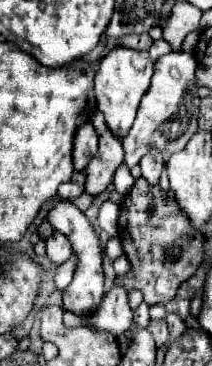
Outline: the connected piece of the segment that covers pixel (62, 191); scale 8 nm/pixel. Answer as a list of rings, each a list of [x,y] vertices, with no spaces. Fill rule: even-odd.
[[[65,182],[59,188],[59,198],[63,198],[63,200],[73,200],[73,198],[77,198],[81,194],[83,194],[83,186],[79,186],[75,182]]]

